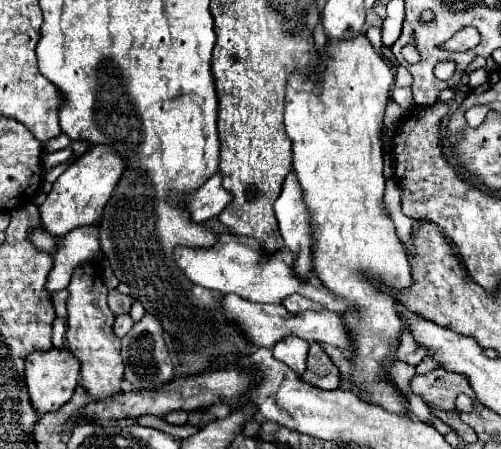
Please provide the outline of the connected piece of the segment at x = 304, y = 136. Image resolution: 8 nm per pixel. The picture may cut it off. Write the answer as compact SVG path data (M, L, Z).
M357 35L357 39L341 39L341 43L327 43L325 45L325 53L321 55L321 63L323 67L323 73L315 73L315 77L307 77L303 75L301 71L293 71L287 79L287 87L285 87L285 129L293 141L293 169L299 177L299 183L303 187L303 201L305 205L309 207L309 217L311 217L311 227L313 227L313 271L317 271L319 279L323 281L323 285L333 291L337 297L343 297L345 301L351 303L351 311L347 311L343 315L347 327L353 331L353 341L355 341L355 349L353 349L353 367L355 367L355 373L353 373L353 381L355 381L355 387L357 389L365 389L369 391L367 393L367 399L369 403L377 403L381 405L383 409L387 411L393 411L393 413L401 413L405 415L407 413L407 405L405 405L405 399L401 397L401 393L387 381L385 373L383 373L383 367L381 367L381 361L387 357L395 357L395 351L397 351L397 339L399 339L399 333L401 333L401 319L399 319L399 311L401 311L401 305L397 303L397 297L393 295L387 295L383 291L379 291L379 285L381 283L387 283L389 287L393 289L405 289L411 285L411 271L409 271L409 259L407 259L407 253L395 233L395 225L385 209L385 203L383 203L383 191L385 191L385 177L383 177L383 143L379 139L381 135L381 121L383 121L383 111L385 111L385 103L391 95L391 87L395 83L395 73L391 69L391 65L387 65L387 61L373 49L371 41L367 39L367 35Z

